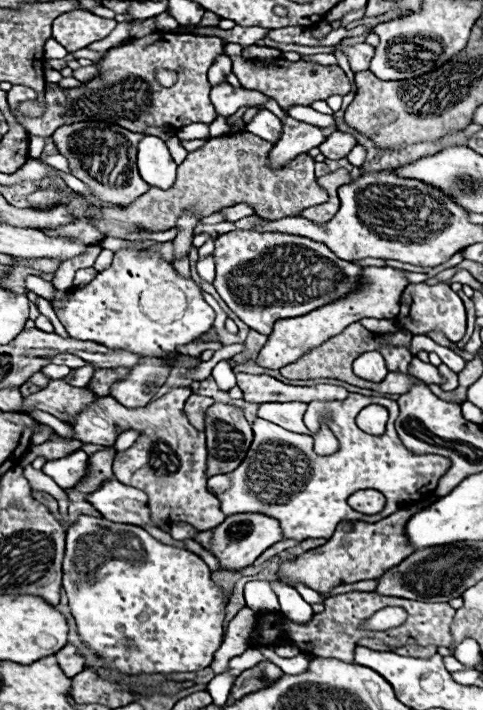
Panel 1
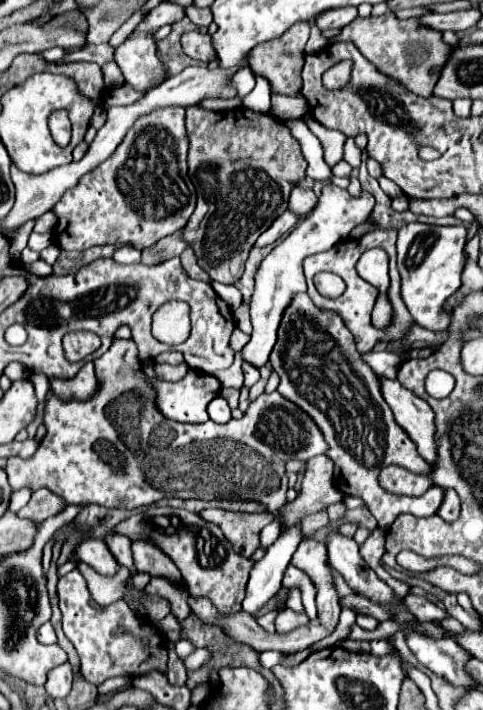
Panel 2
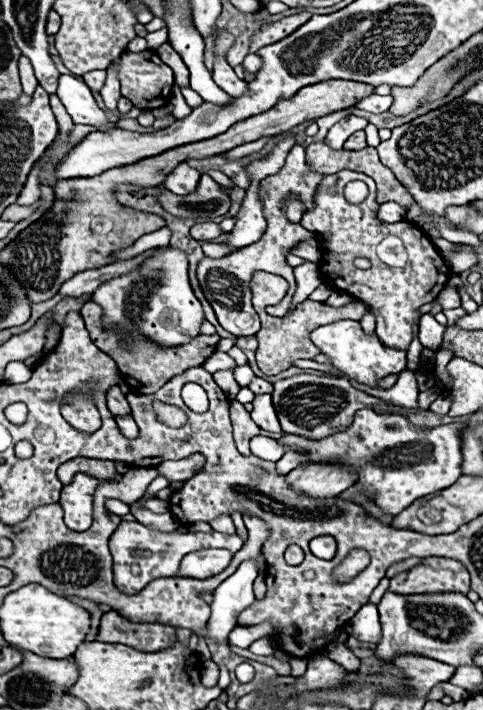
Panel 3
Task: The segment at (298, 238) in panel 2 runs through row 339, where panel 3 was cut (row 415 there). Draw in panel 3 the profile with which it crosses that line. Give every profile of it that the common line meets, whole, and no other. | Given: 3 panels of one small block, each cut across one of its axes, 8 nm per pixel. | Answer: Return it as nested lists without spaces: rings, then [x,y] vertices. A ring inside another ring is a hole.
[[[256,394],[252,400],[252,406],[254,406],[254,410],[250,412],[250,416],[262,430],[282,432],[274,406],[272,406],[272,400],[270,400],[270,394]]]

